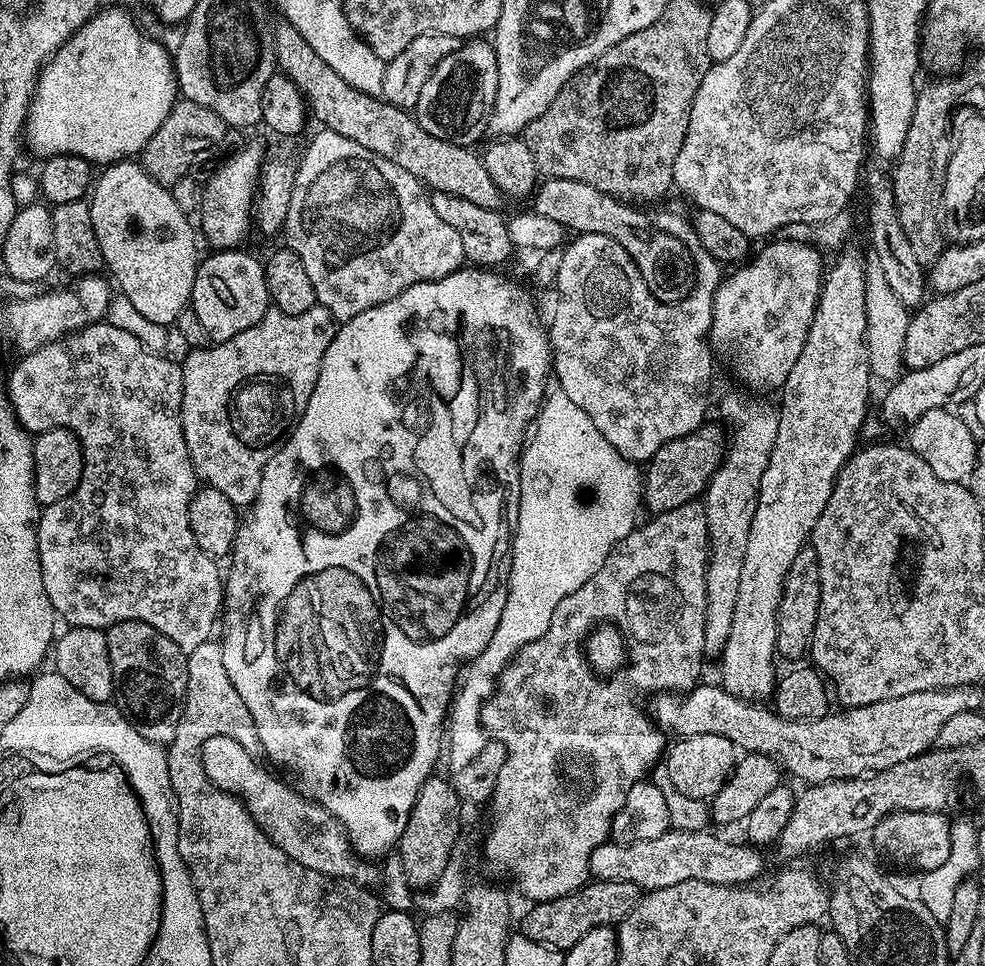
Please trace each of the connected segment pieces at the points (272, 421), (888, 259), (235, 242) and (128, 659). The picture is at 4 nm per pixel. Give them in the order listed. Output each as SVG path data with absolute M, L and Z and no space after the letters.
M322 307L311 308L306 314L282 314L270 310L250 330L242 330L242 334L234 334L234 338L213 343L206 348L193 348L182 360L182 406L180 417L182 418L182 430L186 438L186 450L190 454L190 462L196 471L197 481L203 482L207 487L218 490L230 498L230 502L237 506L251 506L258 498L258 486L262 486L262 470L274 454L284 445L291 431L300 420L301 414L306 410L306 402L310 402L310 394L314 394L314 386L318 382L318 374L322 370L322 358L326 358L326 346L334 338L338 322L330 314L330 310Z
M884 177L876 179L868 198L868 234L874 250L874 263L882 268L883 275L895 297L902 302L902 306L915 310L925 303L926 268L918 262L910 242L906 238L905 230L898 218L896 199L893 197L891 183Z
M248 144L242 148L229 155L233 156L209 178L208 185L203 185L202 195L199 197L198 228L203 239L205 236L213 244L211 247L216 250L239 249L243 245L240 243L254 232L254 201L260 182L260 169L266 156L265 153L260 153L256 144Z
M127 620L106 630L106 646L114 678L114 703L129 724L150 742L167 746L174 742L174 733L184 709L188 685L188 657L166 634L154 630L146 622Z

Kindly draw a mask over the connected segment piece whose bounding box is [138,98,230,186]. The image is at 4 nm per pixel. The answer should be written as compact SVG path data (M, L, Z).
M177 99L166 122L158 126L154 138L150 138L143 152L139 153L138 163L146 174L150 174L150 178L154 178L154 182L171 186L183 176L189 175L193 171L191 168L202 163L216 147L219 149L228 131L228 125L222 118L218 118L218 114L214 114L214 110L198 106L198 102Z

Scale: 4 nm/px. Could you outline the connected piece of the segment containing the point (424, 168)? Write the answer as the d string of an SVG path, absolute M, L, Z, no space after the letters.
M286 22L277 23L272 44L276 48L277 69L298 85L310 107L311 115L313 112L324 123L321 125L327 131L342 134L342 138L350 138L350 142L358 142L358 146L366 146L366 150L394 162L394 166L402 166L402 170L406 170L406 174L414 174L414 178L418 178L425 189L466 198L466 202L474 202L474 206L493 210L503 209L506 197L503 192L498 190L498 186L494 186L494 178L490 178L483 159L477 153L475 156L470 149L463 148L456 140L443 140L434 138L434 134L426 134L426 130L422 130L422 126L418 126L416 117L411 111L396 108L380 96L368 96L362 90L354 90L354 86L350 86L350 82L338 78L338 74L334 74L334 70L330 70L330 66L326 66L326 62L322 62L322 58L318 58L318 54L314 54L310 42L306 42L306 38L302 38L302 34L298 34L298 30L294 30L294 26L290 26Z

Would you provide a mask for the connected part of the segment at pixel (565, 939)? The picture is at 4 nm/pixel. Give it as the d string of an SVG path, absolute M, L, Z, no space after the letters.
M598 880L589 882L576 892L566 894L557 900L542 900L531 905L532 908L524 916L519 931L526 938L534 938L534 942L542 942L551 948L567 950L582 938L582 934L590 934L595 928L606 928L619 925L621 920L638 906L642 890L634 886L634 882L606 882Z

